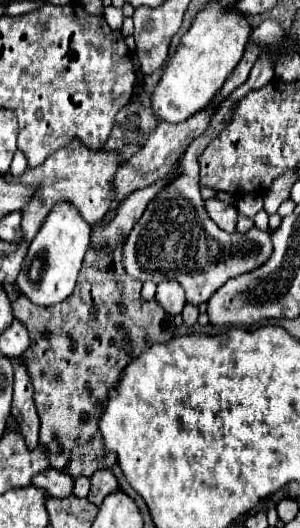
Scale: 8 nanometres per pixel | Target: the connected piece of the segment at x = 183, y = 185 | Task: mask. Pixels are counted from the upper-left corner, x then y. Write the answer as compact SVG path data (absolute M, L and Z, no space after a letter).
M269 47L263 49L259 55L259 61L253 65L249 79L245 85L235 89L231 97L227 97L219 109L215 111L215 117L211 119L211 125L207 127L207 133L203 137L197 137L187 151L183 153L181 161L181 173L173 183L169 183L157 197L147 205L143 217L135 223L135 227L129 233L129 239L123 249L123 265L127 273L133 279L139 281L153 281L161 283L167 279L173 279L183 285L187 301L193 305L205 303L225 281L249 273L251 269L257 269L257 265L263 265L267 257L271 257L271 231L261 231L257 227L251 227L245 235L241 233L225 233L217 225L213 225L207 219L203 199L197 191L197 157L203 153L203 149L221 133L221 129L229 123L231 113L241 97L245 97L253 89L261 89L267 85L267 81L273 81L273 61Z

